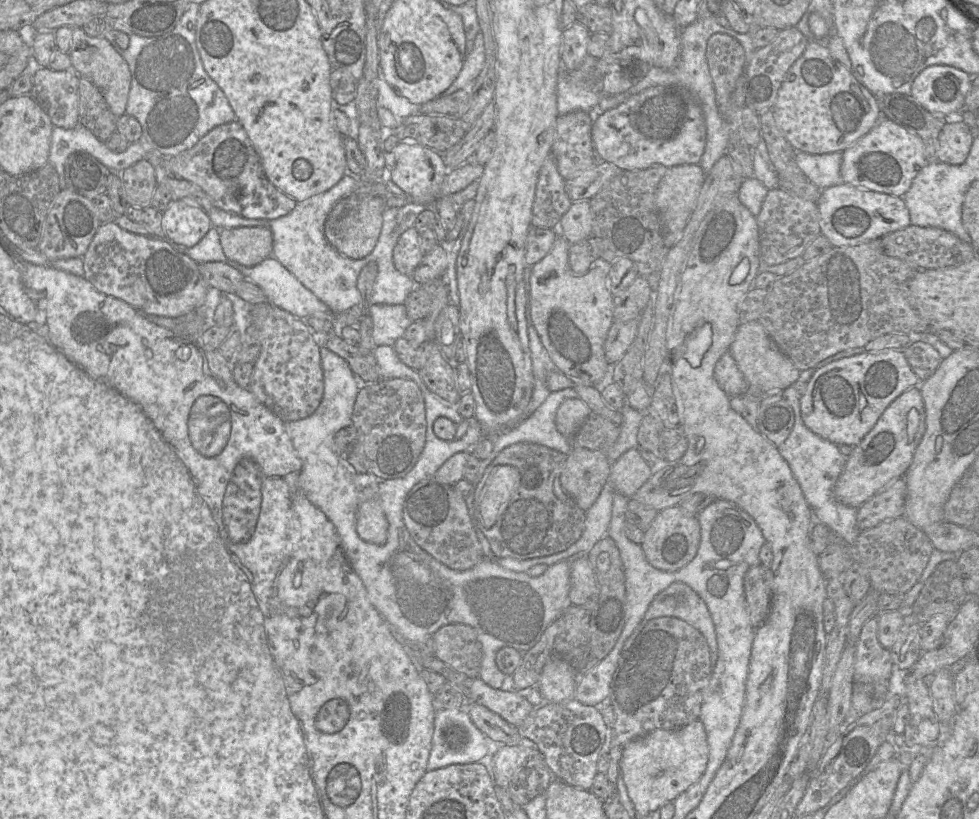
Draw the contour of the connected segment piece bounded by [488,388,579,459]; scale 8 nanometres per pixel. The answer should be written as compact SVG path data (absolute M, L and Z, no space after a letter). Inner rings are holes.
M573 388L550 392L532 414L515 427L493 437L493 450L488 458L494 459L504 448L519 442L540 444L570 454L573 449L571 440L557 430L555 423L559 406L570 398L579 398Z

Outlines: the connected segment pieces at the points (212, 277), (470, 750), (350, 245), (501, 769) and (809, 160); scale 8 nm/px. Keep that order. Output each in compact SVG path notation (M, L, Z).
M204 262L199 264L200 274L205 283L223 293L234 293L244 275L226 262Z
M464 709L436 710L428 771L453 764L477 763L490 753L491 745L492 740L475 726Z
M406 193L390 197L349 195L338 201L325 222L325 236L328 242L341 254L360 259L370 254L378 241L383 224L383 212L387 207L401 207L415 202Z
M504 746L492 756L494 782L508 788L513 775L528 761L531 750L523 746Z
M796 151L795 161L802 173L819 189L843 183L840 168L843 153L810 154Z

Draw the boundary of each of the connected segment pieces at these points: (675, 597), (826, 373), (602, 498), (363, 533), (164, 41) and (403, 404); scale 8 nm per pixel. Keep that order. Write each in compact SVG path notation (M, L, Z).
M674 582L655 596L640 623L646 625L650 620L664 616L682 619L703 635L714 668L718 659L716 632L708 607L702 598L689 585Z
M902 350L866 352L841 358L816 370L800 397L800 413L804 424L812 432L836 445L856 446L872 430L886 408L902 393L919 385Z
M608 481L597 500L586 511L583 533L578 541L564 551L545 556L545 562L540 563L549 566L566 560L573 555L586 555L601 538L606 536L612 518L614 492L615 489Z
M377 484L360 491L356 531L366 542L381 545L387 539L388 520L377 497Z
M191 4L188 9L182 15L180 21L175 26L175 28L168 34L165 34L161 37L155 38L145 38L133 34L130 30L128 32L130 44L127 49L121 49L119 45L116 43L114 32L115 30L112 28L109 32L104 32L104 38L109 41L109 43L113 46L113 48L125 59L127 62L130 73L131 73L131 87L128 96L128 102L126 106L126 114L133 116L138 120L142 127L142 141L154 154L158 154L161 157L170 157L176 156L190 148L192 148L202 137L204 137L208 132L214 129L217 126L230 123L236 120L236 115L234 110L232 109L227 97L221 88L216 84L214 80L207 74L204 69L203 63L201 61L200 54L198 52L196 46L196 29L197 29L197 21L199 16L199 4Z
M380 378L365 383L355 400L351 425L359 433L369 462L366 474L381 479L403 477L415 465L425 445L427 422L422 392L414 381L405 378Z

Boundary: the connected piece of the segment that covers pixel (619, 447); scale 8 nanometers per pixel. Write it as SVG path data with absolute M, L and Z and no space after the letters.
M628 404L622 407L620 411L623 416L623 421L620 424L620 435L606 454L611 463L626 451L638 447L637 434L644 417L644 413L637 411Z

